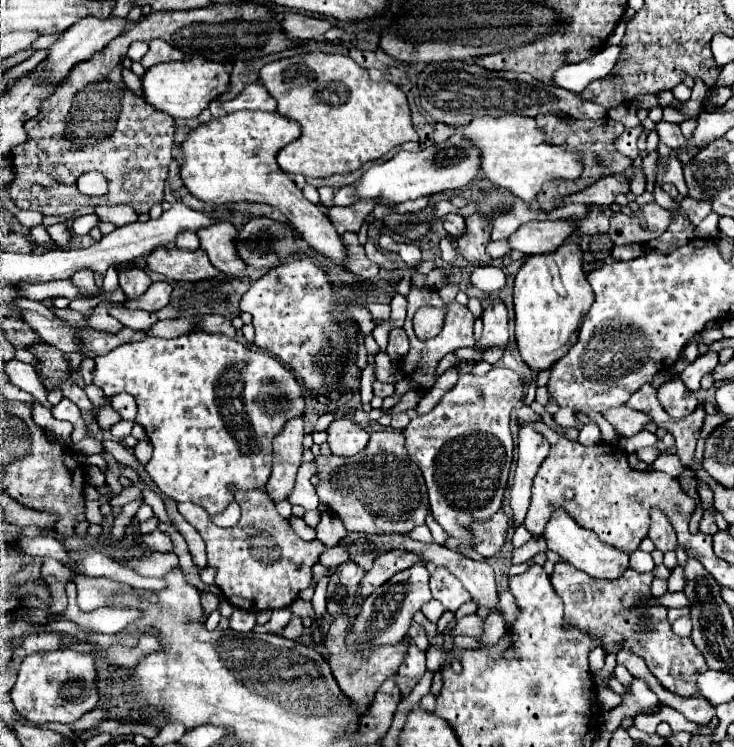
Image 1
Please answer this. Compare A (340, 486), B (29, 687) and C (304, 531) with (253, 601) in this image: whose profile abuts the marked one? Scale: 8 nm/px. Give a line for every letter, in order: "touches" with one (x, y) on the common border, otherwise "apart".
A: apart
B: apart
C: touches (297, 534)

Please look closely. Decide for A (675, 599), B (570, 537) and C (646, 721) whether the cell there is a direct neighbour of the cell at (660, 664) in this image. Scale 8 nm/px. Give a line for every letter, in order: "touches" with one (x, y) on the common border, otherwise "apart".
A: touches (661, 603)
B: touches (589, 574)
C: apart

